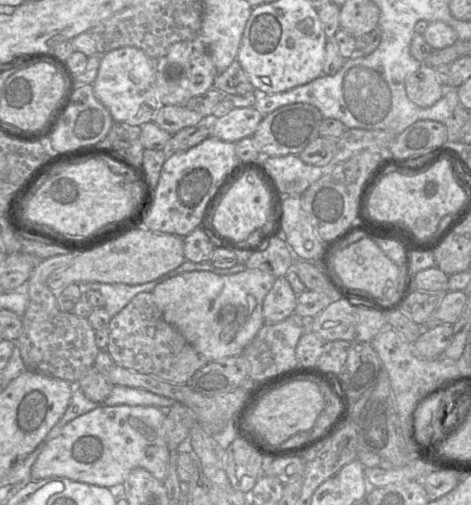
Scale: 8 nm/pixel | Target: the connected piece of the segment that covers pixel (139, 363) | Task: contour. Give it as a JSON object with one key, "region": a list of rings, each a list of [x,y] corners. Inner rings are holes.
{"region":[[[150,292],[137,294],[120,312],[111,317],[108,327],[110,334],[106,350],[117,365],[126,369],[151,374],[172,383],[187,384],[191,377],[208,363],[204,355],[196,351],[173,326],[164,320]]]}

